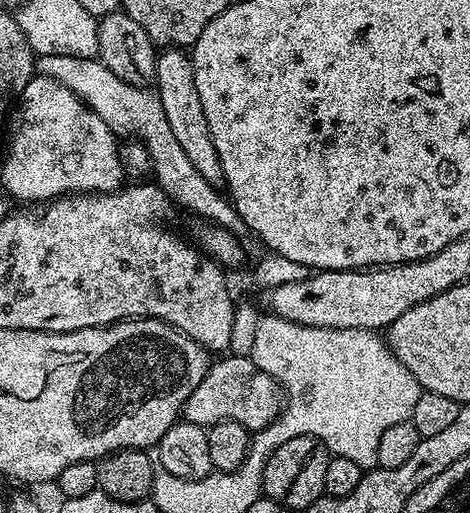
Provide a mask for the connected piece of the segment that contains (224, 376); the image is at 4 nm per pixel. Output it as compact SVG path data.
M226 355L218 360L211 364L204 379L200 379L200 387L188 395L182 408L182 417L203 427L221 421L235 421L245 429L257 431L271 425L282 412L284 404L284 394L274 377L260 371L249 356Z

